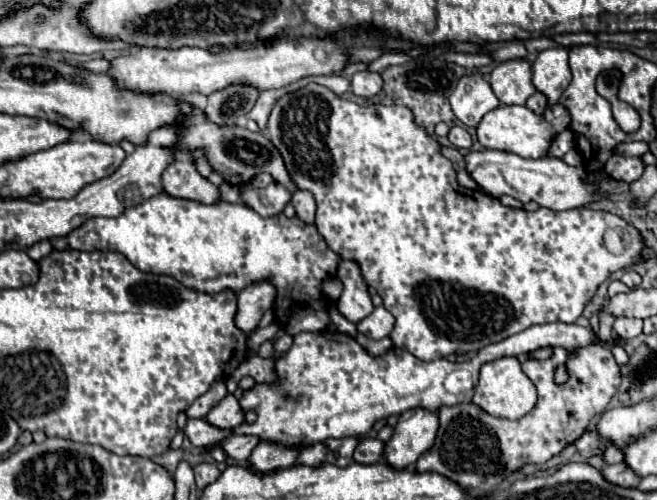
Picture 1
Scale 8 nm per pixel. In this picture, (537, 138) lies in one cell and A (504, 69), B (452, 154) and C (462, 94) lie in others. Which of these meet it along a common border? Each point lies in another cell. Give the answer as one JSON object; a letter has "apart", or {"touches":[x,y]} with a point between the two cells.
{"A":{"touches":[513,104]},"B":"apart","C":{"touches":[486,113]}}

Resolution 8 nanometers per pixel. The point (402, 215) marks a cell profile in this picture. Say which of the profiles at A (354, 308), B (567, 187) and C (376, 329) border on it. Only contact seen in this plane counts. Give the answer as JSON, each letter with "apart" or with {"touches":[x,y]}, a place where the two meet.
{"A":{"touches":[359,267]},"B":{"touches":[561,210]},"C":{"touches":[390,314]}}

